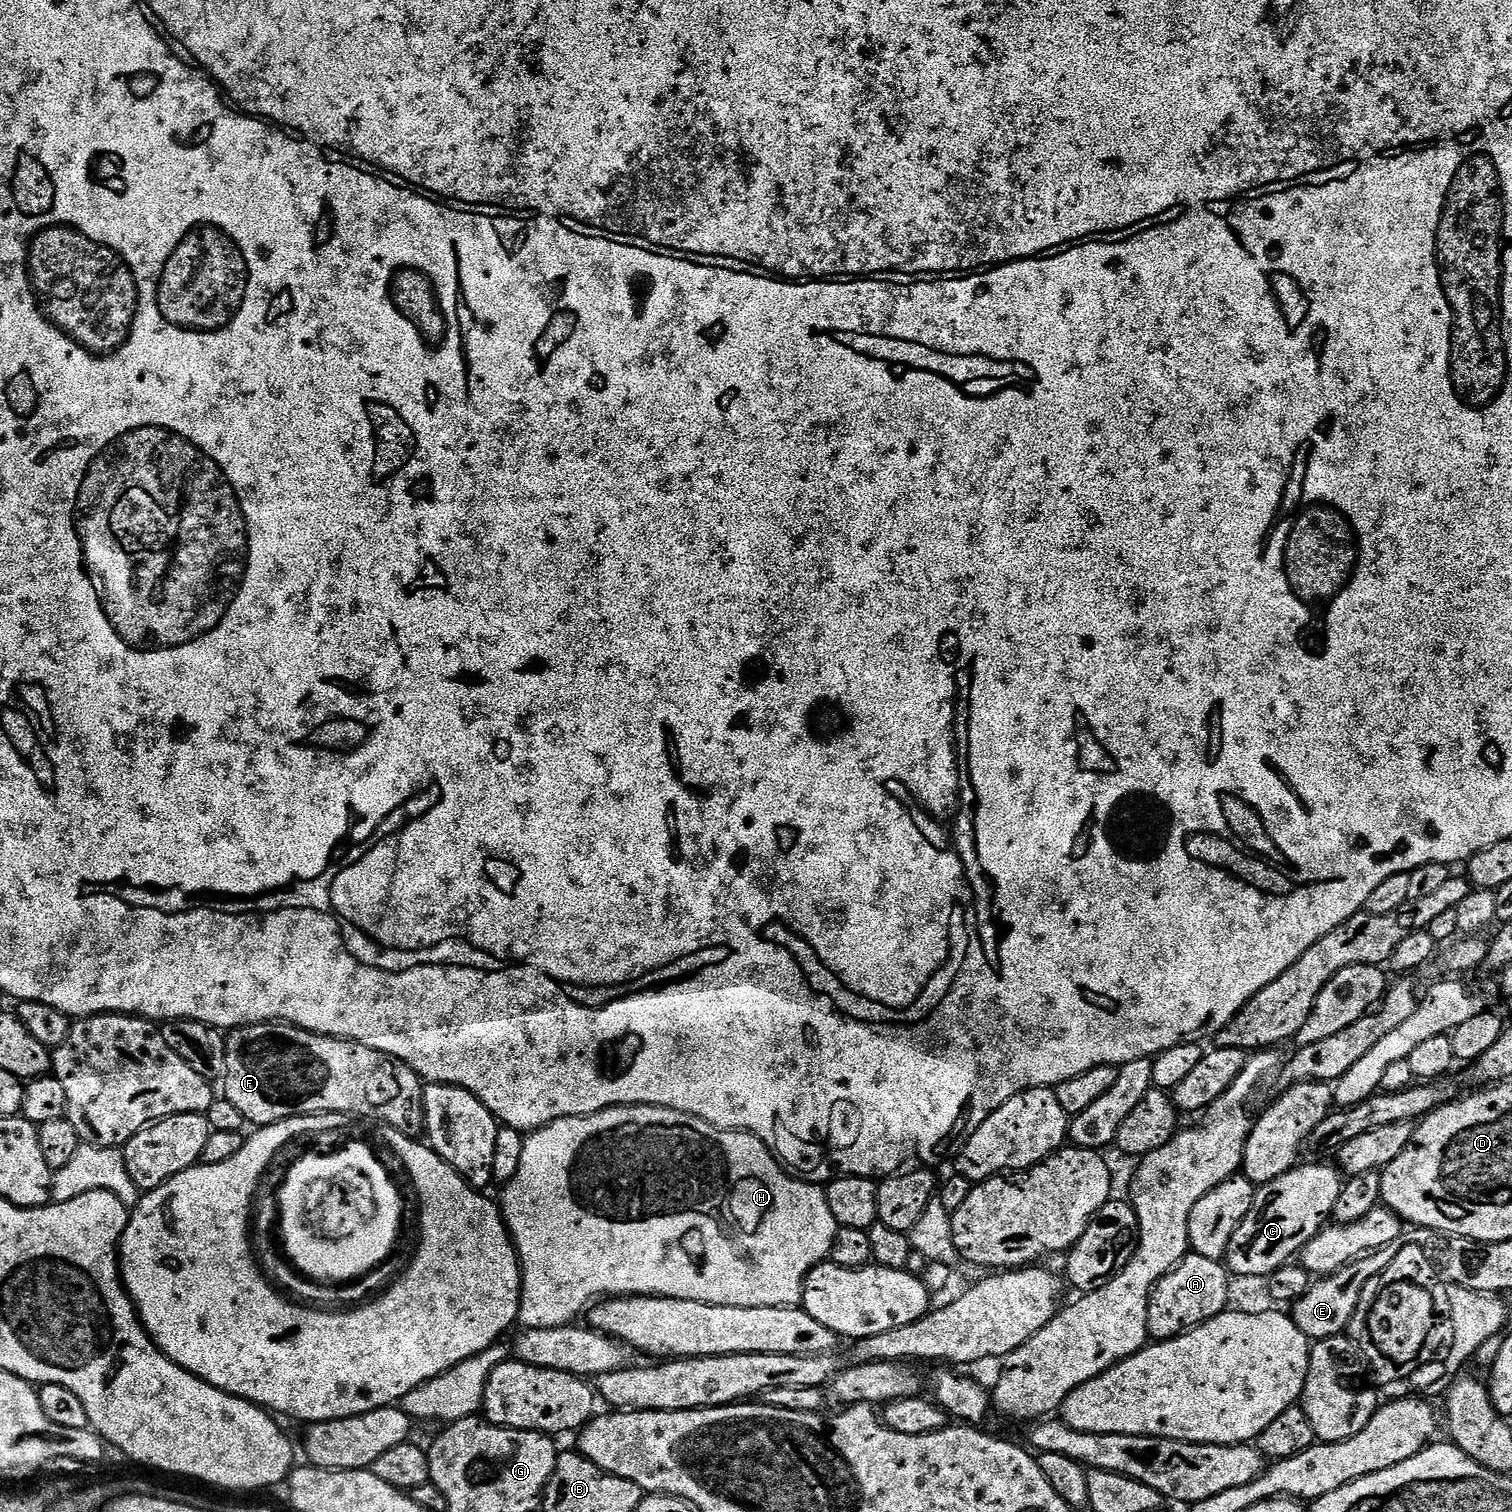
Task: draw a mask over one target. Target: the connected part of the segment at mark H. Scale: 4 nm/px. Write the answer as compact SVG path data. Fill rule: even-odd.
M651 1104L639 1106L621 1106L619 1108L608 1108L604 1112L595 1112L593 1116L571 1116L550 1122L544 1128L527 1133L524 1136L522 1146L522 1162L518 1162L518 1174L514 1174L512 1180L503 1185L504 1204L502 1200L502 1215L508 1226L508 1235L511 1236L516 1246L516 1254L520 1257L520 1315L518 1324L521 1329L525 1328L562 1328L573 1323L576 1315L583 1313L589 1307L590 1302L597 1298L619 1298L621 1296L665 1296L671 1300L693 1300L703 1304L717 1304L718 1306L742 1306L743 1308L790 1308L799 1305L804 1298L804 1279L808 1271L823 1264L832 1255L834 1238L838 1227L834 1214L830 1214L830 1202L827 1191L819 1183L809 1182L803 1178L797 1178L791 1171L785 1169L784 1165L776 1159L773 1152L761 1142L756 1136L748 1132L730 1132L726 1128L716 1128L710 1122L706 1122L697 1116L682 1114L678 1110L669 1108L653 1108Z

